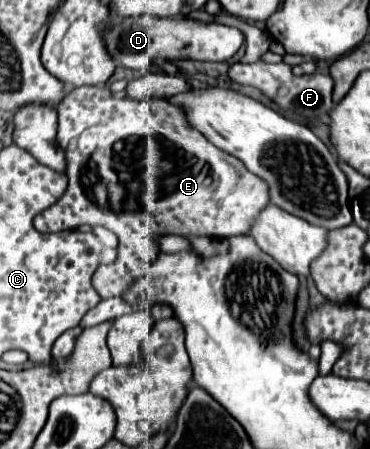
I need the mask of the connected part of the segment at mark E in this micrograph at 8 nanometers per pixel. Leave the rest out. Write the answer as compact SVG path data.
M89 85L89 87L75 87L71 89L63 99L61 103L57 105L57 113L59 113L59 133L57 133L57 141L59 141L59 147L65 151L65 161L67 161L67 179L69 179L69 185L67 185L67 191L63 193L63 197L53 203L49 209L45 209L43 213L39 213L35 217L35 229L41 231L41 233L57 233L57 231L65 231L65 229L77 229L79 225L103 225L107 227L109 231L113 231L119 239L119 245L117 245L117 259L109 265L99 265L97 271L93 273L93 287L95 291L103 297L103 299L109 299L109 297L119 297L127 285L141 277L141 275L147 275L147 267L151 263L155 263L157 255L159 255L159 245L157 245L157 239L165 233L173 233L173 235L205 235L205 237L233 237L233 235L245 235L251 231L255 219L259 217L259 213L269 205L269 185L259 179L257 175L253 175L251 171L247 171L247 167L237 161L233 155L221 151L219 147L215 147L213 143L209 143L209 139L199 133L197 129L193 129L187 121L187 113L183 107L179 105L173 105L169 101L161 101L161 109L153 107L151 111L145 111L145 101L125 101L125 99L117 99L113 97L113 93L107 89L107 87L97 87L97 85Z

